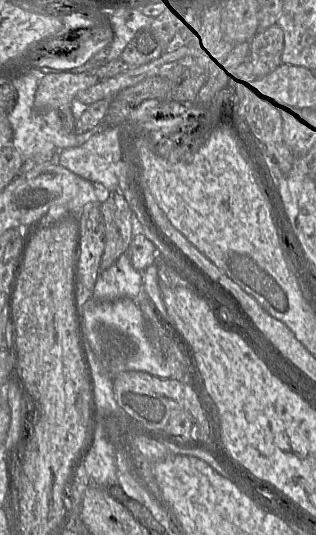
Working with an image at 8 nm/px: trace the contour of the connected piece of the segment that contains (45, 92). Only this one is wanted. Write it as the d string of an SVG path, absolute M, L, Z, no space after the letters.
M94 72L53 73L38 81L33 109L44 113L60 106L70 106L75 96L98 82Z

